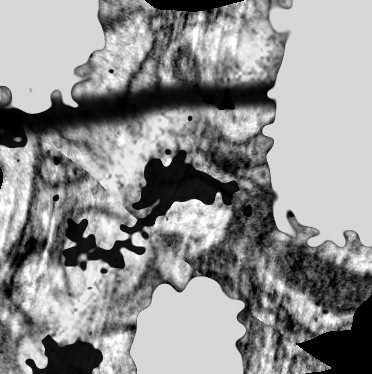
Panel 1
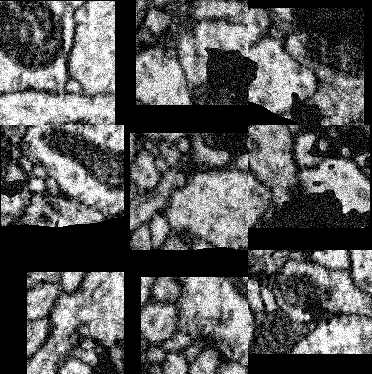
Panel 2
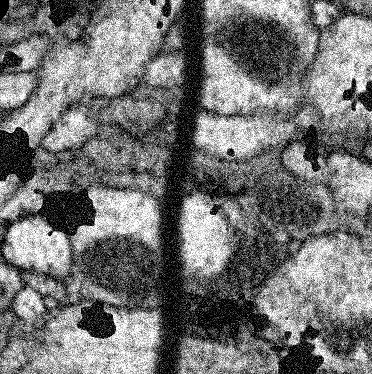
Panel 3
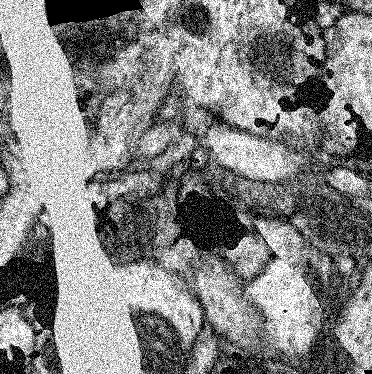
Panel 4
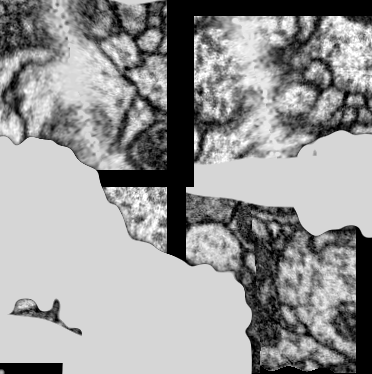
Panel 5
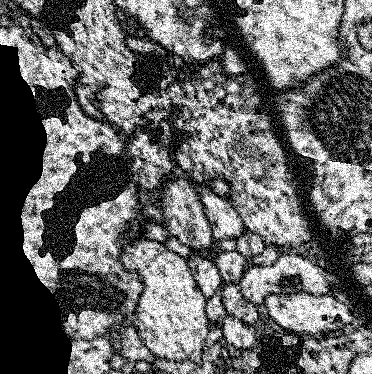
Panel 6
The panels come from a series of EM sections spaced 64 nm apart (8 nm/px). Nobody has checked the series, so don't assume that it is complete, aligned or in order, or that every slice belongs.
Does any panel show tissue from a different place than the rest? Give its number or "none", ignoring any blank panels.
6

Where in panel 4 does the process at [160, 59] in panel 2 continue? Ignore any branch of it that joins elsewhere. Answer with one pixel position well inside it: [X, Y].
[0, 340]

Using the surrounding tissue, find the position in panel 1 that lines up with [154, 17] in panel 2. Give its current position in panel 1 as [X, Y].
[44, 204]

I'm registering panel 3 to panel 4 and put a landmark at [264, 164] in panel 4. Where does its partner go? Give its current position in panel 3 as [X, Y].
[226, 141]

